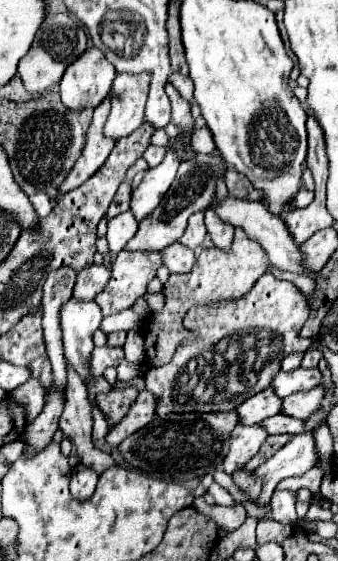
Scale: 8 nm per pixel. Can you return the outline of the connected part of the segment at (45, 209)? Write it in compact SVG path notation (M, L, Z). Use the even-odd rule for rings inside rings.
M38 193L38 195L30 197L30 201L32 201L38 217L48 217L48 215L50 215L50 211L52 211L52 201L50 201L44 193Z

